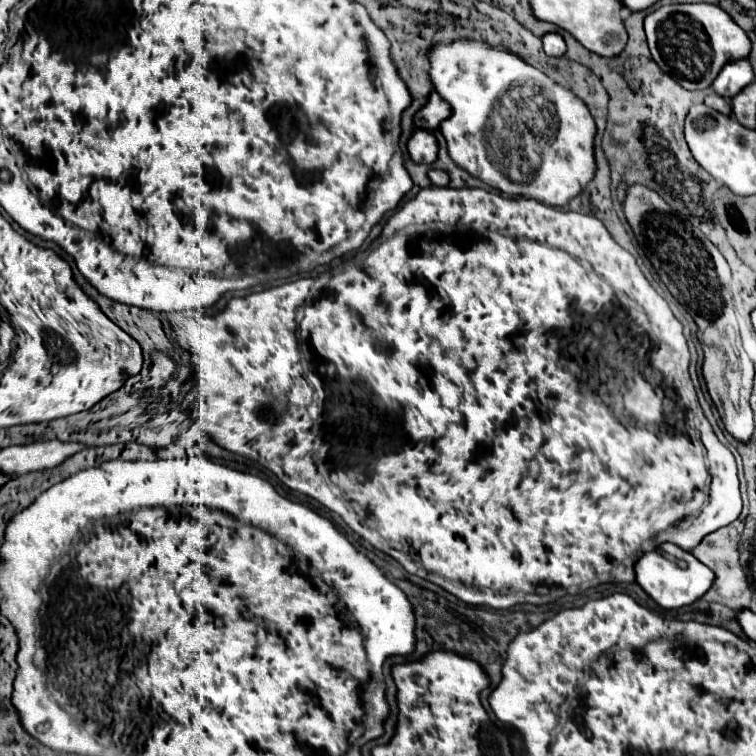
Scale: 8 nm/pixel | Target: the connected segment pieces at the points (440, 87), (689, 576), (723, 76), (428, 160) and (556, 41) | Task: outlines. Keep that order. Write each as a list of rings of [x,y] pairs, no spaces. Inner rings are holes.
[[[457,40],[447,46],[437,44],[429,52],[429,66],[435,90],[453,108],[453,116],[441,124],[449,154],[453,162],[471,176],[507,196],[525,196],[549,206],[565,206],[587,186],[587,180],[593,178],[595,122],[591,120],[587,106],[573,92],[559,88],[553,80],[505,48],[491,48],[483,42]],[[513,84],[525,90],[523,98],[527,96],[527,106],[531,106],[531,122],[523,116],[519,132],[521,152],[515,148],[515,136],[511,138],[511,134],[507,134],[507,140],[497,140],[495,156],[487,156],[487,144],[483,144],[487,116],[495,106],[495,100],[501,100]]]
[[[661,544],[657,550],[643,554],[643,558],[635,564],[635,572],[639,586],[665,610],[693,604],[709,590],[715,580],[713,570],[699,562],[691,552],[685,552],[675,544]]]
[[[737,60],[723,66],[723,72],[715,78],[715,84],[711,88],[723,98],[733,98],[753,80],[755,76],[753,76],[753,68],[749,60]]]
[[[415,130],[415,134],[411,136],[409,144],[409,154],[413,158],[413,162],[423,162],[423,164],[433,164],[437,160],[437,140],[429,130]]]
[[[555,32],[545,34],[543,36],[543,52],[547,52],[547,56],[561,58],[565,54],[565,40]]]

